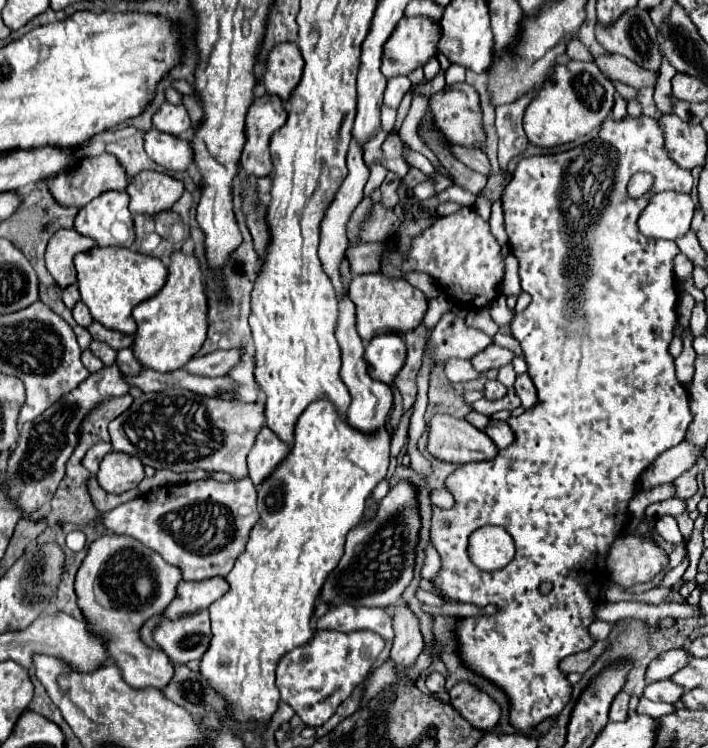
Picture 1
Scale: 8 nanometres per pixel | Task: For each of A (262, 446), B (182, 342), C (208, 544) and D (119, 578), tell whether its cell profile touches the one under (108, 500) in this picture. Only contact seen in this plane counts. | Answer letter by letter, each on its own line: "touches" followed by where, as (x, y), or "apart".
A: apart
B: apart
C: touches (120, 504)
D: apart

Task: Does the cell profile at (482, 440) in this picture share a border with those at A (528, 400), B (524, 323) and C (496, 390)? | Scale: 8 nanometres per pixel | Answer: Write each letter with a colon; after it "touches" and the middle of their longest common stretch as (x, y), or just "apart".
A: apart
B: touches (481, 460)
C: apart

